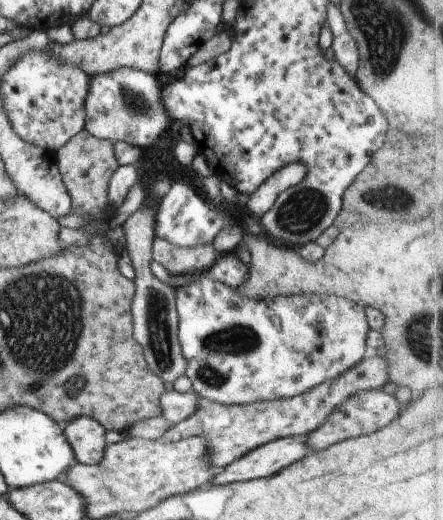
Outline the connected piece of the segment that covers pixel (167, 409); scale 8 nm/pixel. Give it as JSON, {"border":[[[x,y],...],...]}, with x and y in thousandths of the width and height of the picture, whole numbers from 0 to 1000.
{"border":[[[436,748],[418,756],[397,754],[397,750],[370,754],[370,762],[361,762],[366,802],[391,817],[406,815],[411,808],[429,804],[442,792],[451,765],[456,762]]]}

